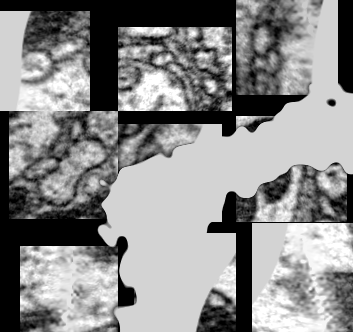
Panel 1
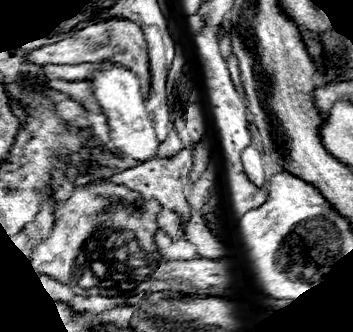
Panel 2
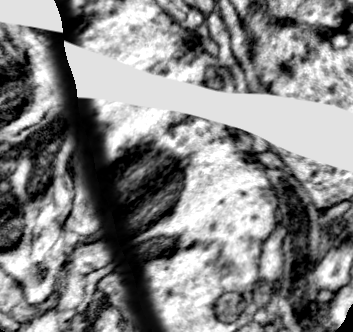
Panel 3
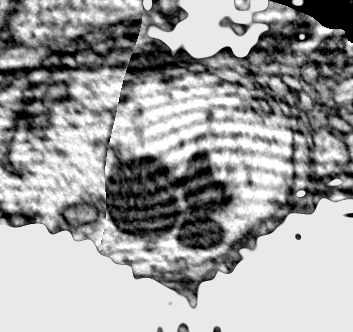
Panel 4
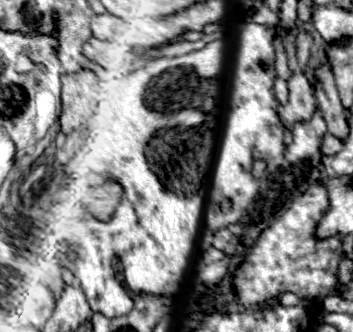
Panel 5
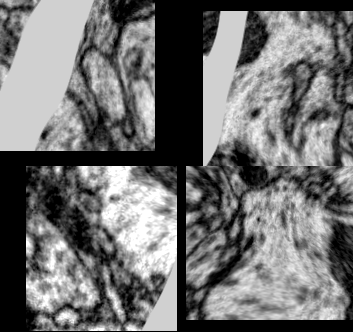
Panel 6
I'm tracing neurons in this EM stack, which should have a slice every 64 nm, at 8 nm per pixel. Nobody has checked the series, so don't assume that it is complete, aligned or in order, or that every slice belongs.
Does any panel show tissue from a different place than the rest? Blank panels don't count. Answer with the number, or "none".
2

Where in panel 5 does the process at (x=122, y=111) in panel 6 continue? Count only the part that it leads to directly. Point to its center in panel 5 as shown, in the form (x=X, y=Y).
(x=78, y=99)

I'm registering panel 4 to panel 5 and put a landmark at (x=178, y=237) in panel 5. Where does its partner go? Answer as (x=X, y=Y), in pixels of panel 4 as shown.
(x=71, y=137)

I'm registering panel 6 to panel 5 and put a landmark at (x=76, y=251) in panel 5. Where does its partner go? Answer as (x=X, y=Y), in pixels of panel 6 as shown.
(x=325, y=112)

